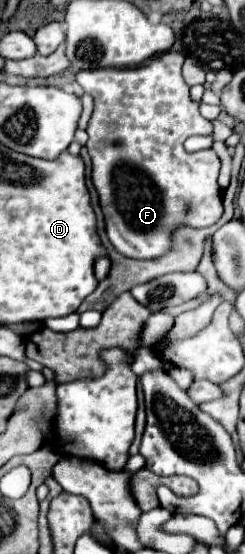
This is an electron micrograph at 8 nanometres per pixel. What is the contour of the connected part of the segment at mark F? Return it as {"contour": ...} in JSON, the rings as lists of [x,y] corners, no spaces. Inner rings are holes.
{"contour":[[[165,51],[135,69],[89,69],[77,73],[77,83],[95,99],[95,111],[87,127],[87,151],[93,161],[93,185],[99,193],[105,227],[113,247],[131,259],[155,259],[171,247],[171,231],[179,223],[209,227],[221,217],[221,187],[217,183],[219,157],[215,151],[185,151],[183,143],[191,135],[211,135],[213,125],[199,113],[199,103],[191,99],[183,81],[183,53]]]}

